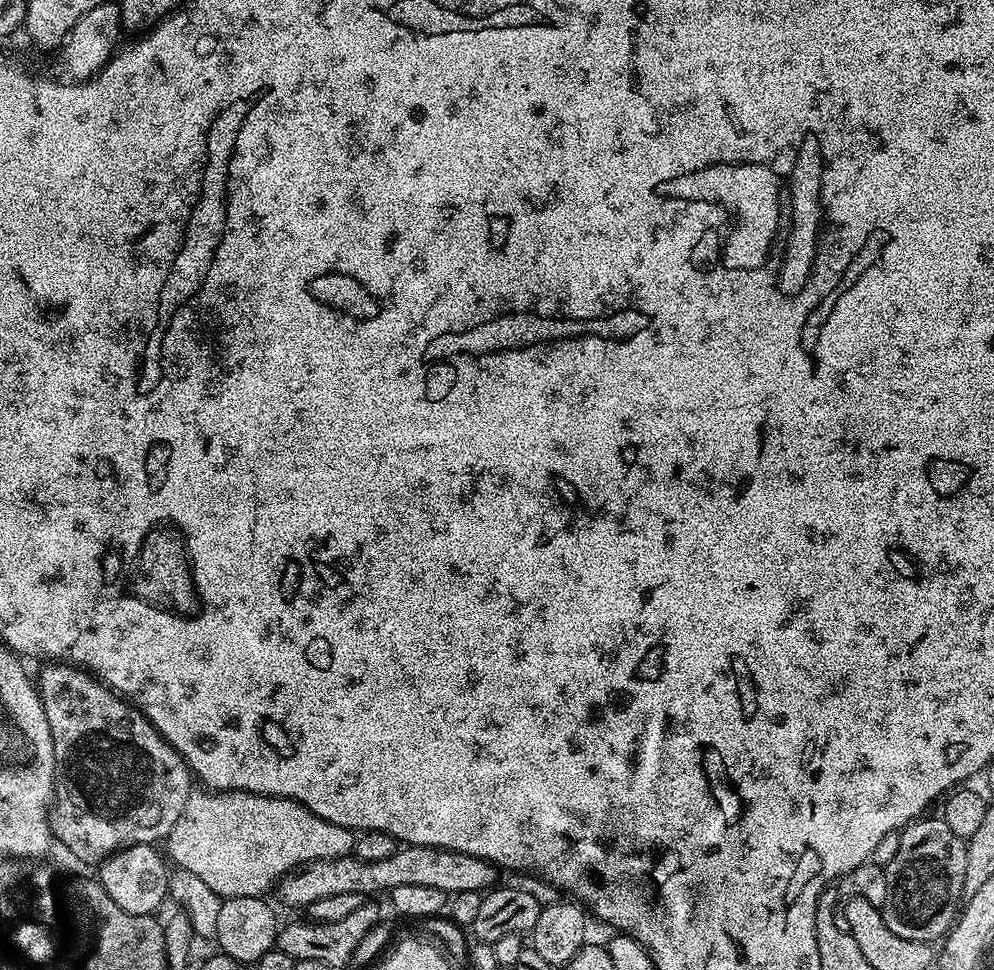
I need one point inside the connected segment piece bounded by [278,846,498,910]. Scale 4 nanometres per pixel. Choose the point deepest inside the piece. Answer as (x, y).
(446, 870)

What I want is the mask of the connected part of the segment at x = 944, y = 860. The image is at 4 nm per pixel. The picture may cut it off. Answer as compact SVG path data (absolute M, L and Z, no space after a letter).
M917 818L899 833L900 845L884 868L886 898L882 911L886 926L901 938L939 941L946 925L954 922L964 896L968 845L943 818Z

